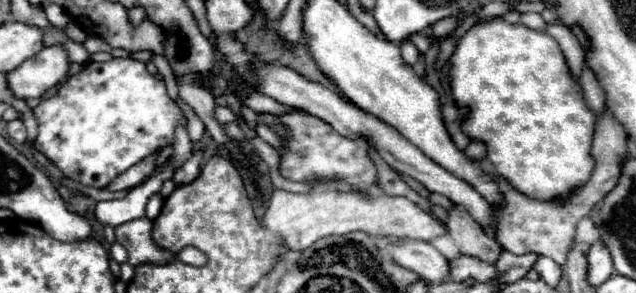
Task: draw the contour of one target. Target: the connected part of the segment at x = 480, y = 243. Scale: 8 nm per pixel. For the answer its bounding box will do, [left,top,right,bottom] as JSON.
[437,206,501,264]

